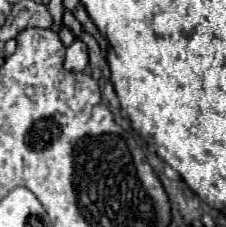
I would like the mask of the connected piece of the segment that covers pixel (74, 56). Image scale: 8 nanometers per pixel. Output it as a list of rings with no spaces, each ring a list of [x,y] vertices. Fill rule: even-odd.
[[[74,39],[74,43],[66,49],[66,61],[64,67],[68,71],[84,71],[88,67],[88,47],[82,39]]]

